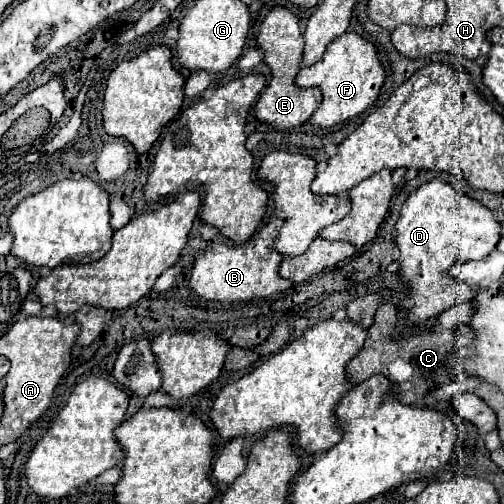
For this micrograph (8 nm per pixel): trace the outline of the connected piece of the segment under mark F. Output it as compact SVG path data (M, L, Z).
M345 32L343 36L335 38L327 46L319 62L301 68L297 74L299 86L319 86L323 92L323 102L309 120L313 126L321 128L345 122L367 110L377 100L383 82L385 82L385 68L379 62L377 46L369 38L357 32Z

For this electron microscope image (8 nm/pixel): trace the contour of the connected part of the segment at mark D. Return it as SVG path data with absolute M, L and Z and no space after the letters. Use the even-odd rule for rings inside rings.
M435 178L413 190L401 208L395 240L401 250L401 276L409 284L413 298L413 308L407 318L409 326L415 326L419 320L435 318L459 302L473 300L479 288L467 286L447 272L453 264L481 260L495 250L499 238L501 224L495 220L493 212L479 200L457 192L453 184Z

